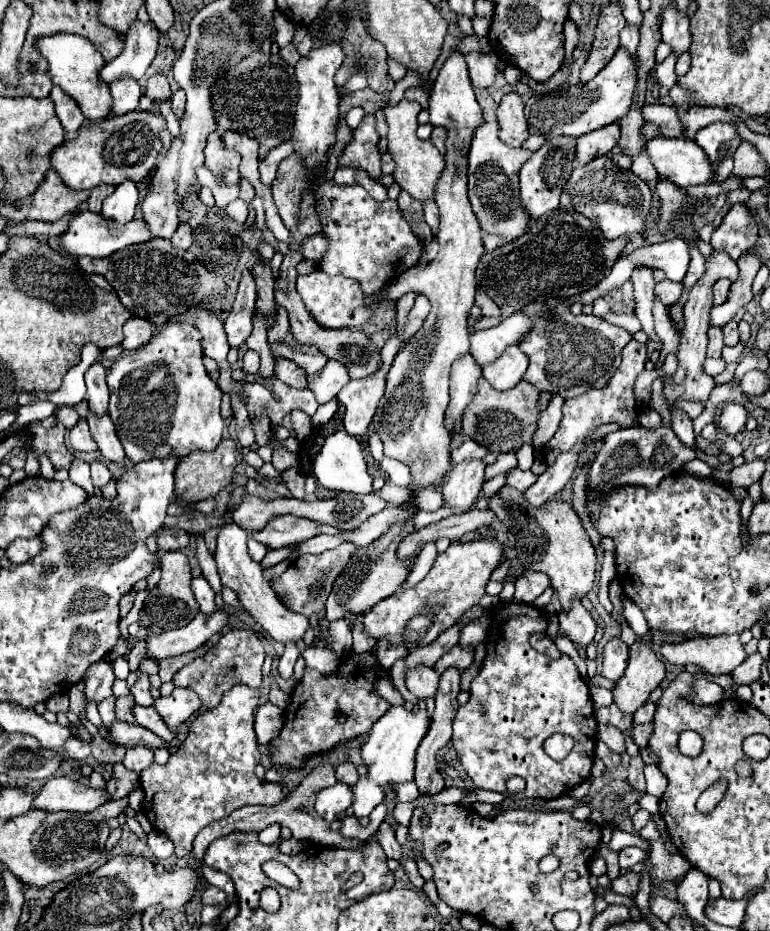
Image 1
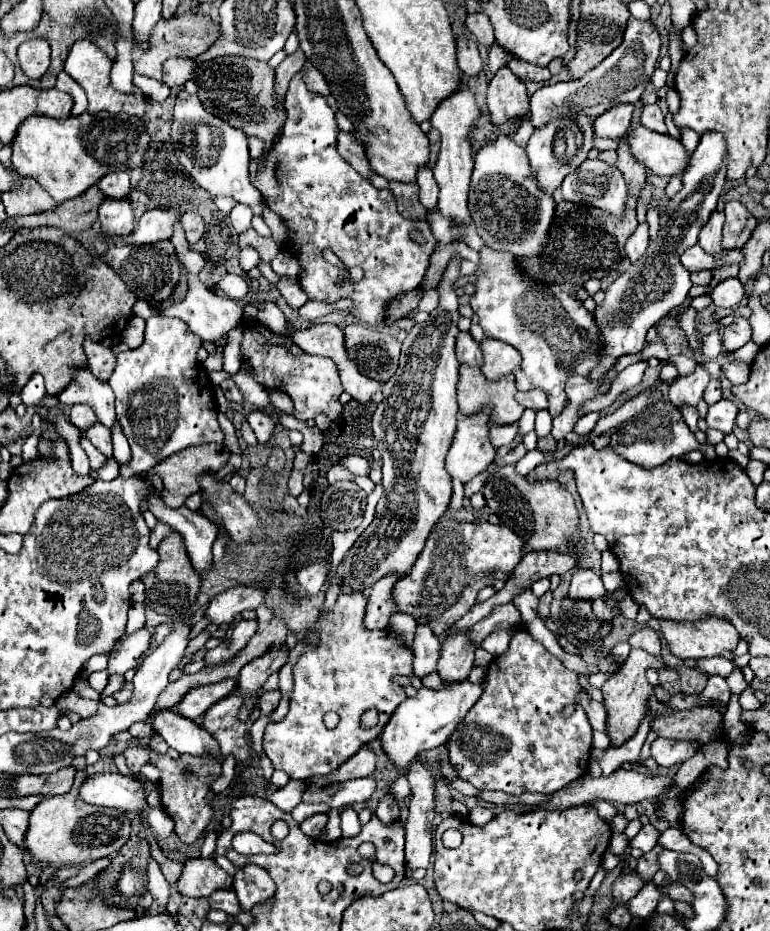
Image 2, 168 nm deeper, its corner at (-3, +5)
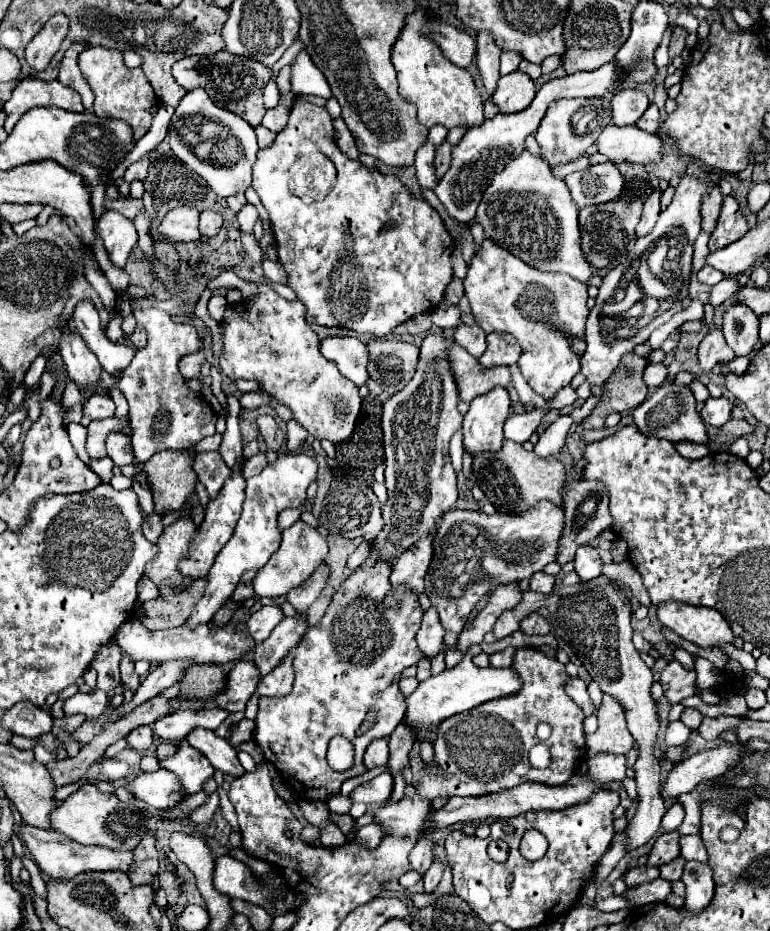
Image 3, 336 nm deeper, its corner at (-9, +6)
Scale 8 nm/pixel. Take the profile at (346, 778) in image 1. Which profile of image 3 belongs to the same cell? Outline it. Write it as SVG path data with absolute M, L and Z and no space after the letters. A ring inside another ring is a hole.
M387 739L371 741L367 751L365 751L365 767L373 769L373 767L379 767L379 765L387 765L387 761L389 761Z

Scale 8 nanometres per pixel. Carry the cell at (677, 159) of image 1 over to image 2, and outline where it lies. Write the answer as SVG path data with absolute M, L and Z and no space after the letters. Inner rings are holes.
M643 126L627 132L633 156L657 176L681 176L691 162L681 140L669 134L655 134Z

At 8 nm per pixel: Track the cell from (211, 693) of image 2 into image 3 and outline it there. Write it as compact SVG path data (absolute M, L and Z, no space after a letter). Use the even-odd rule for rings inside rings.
M241 659L229 671L227 689L221 695L213 697L213 703L221 709L227 709L229 713L245 711L245 705L255 693L259 681L261 681L261 673L257 665L253 665L253 659Z

